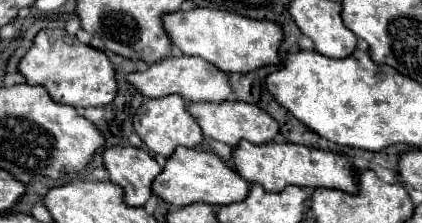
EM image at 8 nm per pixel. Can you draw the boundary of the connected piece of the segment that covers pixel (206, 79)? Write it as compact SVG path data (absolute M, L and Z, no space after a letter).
M174 55L168 59L162 59L154 65L150 65L144 73L130 73L126 77L130 85L134 85L144 97L166 97L166 95L182 95L188 103L190 101L210 101L210 103L220 103L226 99L232 99L232 89L228 85L226 73L216 69L204 59L198 57L184 57L184 55Z

